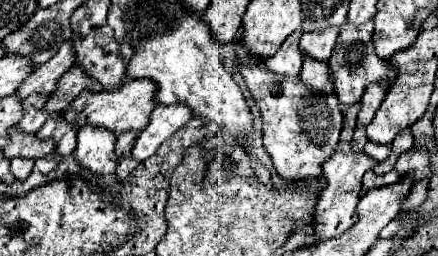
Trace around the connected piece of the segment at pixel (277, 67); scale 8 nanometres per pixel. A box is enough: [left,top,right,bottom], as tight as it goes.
[265,31,303,75]

